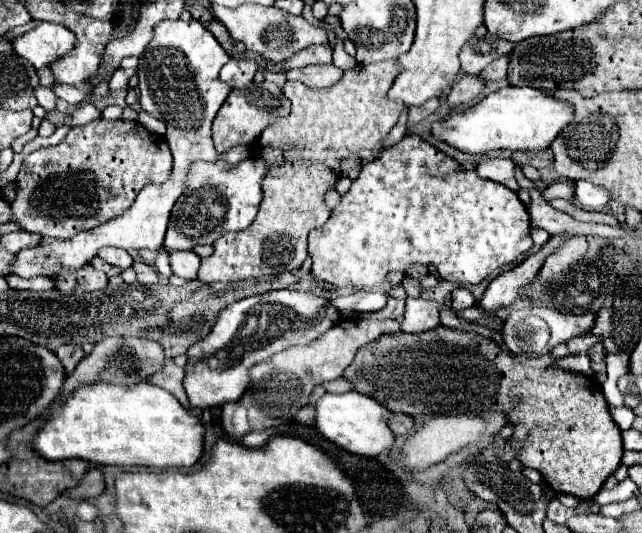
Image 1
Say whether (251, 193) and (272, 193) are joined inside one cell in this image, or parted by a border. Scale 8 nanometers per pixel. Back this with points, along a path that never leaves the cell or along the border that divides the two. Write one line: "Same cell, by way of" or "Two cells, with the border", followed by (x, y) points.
Two cells, with the border (238, 231), (247, 229), (253, 223), (255, 217), (257, 217), (259, 205), (263, 201), (262, 184), (269, 170), (269, 164), (262, 157), (253, 154)

